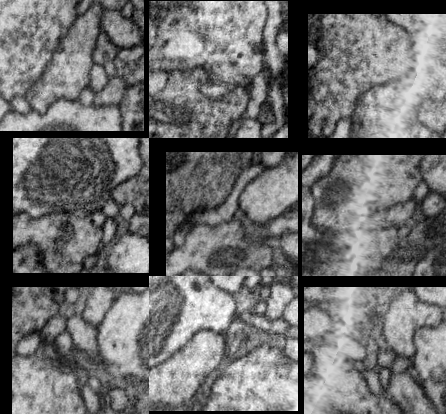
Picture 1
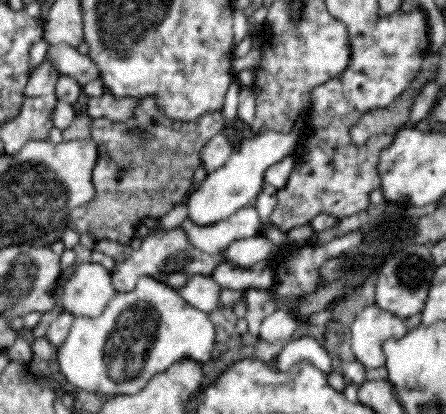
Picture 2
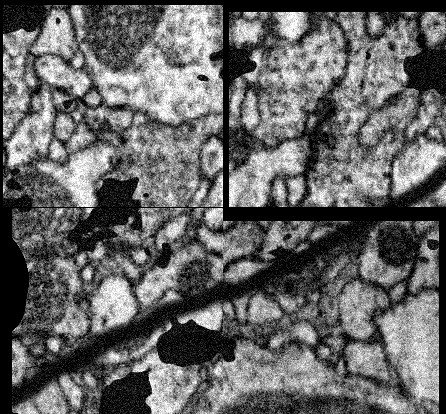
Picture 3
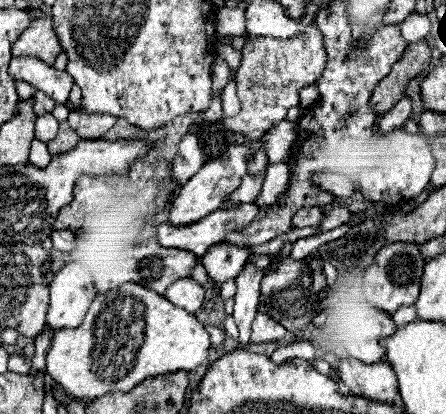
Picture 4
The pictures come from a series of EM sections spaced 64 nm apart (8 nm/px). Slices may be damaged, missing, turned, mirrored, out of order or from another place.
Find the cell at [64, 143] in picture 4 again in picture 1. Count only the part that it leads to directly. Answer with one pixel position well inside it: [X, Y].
[112, 95]

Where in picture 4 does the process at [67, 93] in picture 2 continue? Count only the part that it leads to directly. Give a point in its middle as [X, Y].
[42, 105]

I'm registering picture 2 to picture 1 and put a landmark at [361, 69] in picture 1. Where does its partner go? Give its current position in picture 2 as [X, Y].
[309, 64]

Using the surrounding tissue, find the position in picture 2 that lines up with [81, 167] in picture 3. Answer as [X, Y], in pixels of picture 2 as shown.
[77, 159]

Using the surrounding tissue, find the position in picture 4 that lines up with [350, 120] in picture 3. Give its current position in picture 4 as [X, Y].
[327, 110]

